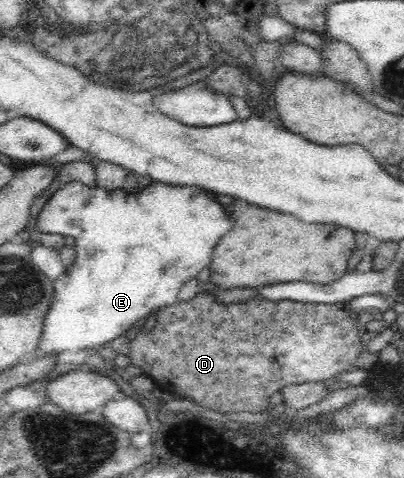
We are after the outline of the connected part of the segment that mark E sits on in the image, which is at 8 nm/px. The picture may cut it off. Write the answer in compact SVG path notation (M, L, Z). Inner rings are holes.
M72 181L68 184L61 186L46 202L42 214L38 216L37 227L46 233L53 233L62 235L63 237L72 236L76 241L77 258L64 271L62 276L53 280L54 298L48 305L47 312L44 314L42 322L42 332L40 338L38 338L38 347L36 355L38 357L43 356L57 356L64 352L78 353L79 351L93 352L97 348L106 346L107 342L112 342L115 338L124 336L128 330L132 328L144 325L147 321L151 322L154 313L165 306L170 306L178 301L178 293L180 288L184 286L184 283L196 278L197 274L203 269L209 266L211 261L212 250L214 246L218 244L220 236L224 236L232 226L234 226L234 220L230 216L224 214L224 208L220 202L214 200L212 194L206 194L205 189L199 186L172 186L164 184L163 182L152 181L146 188L140 190L136 194L126 192L123 188L106 190L98 186L92 188L86 186L80 181Z

